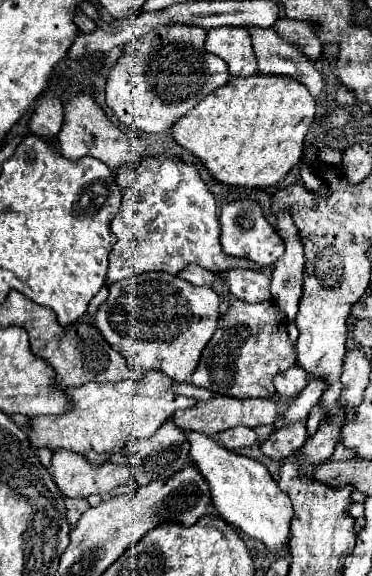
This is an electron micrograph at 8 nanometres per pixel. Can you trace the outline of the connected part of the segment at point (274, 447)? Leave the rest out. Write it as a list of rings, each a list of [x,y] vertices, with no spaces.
[[[294,423],[294,425],[284,425],[280,429],[276,429],[262,445],[260,451],[274,459],[280,461],[286,455],[290,455],[290,451],[296,451],[298,447],[302,447],[302,443],[306,441],[306,425],[304,423]]]

